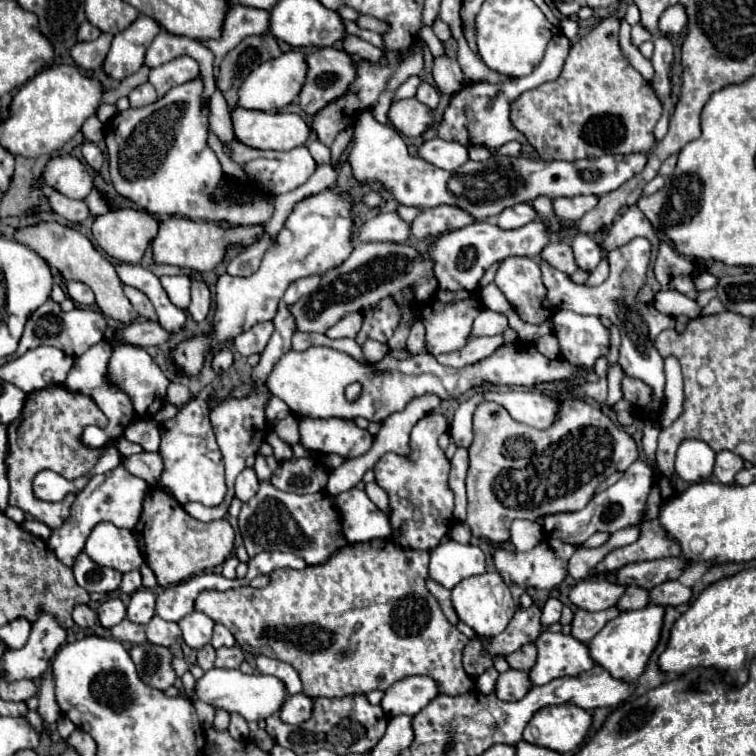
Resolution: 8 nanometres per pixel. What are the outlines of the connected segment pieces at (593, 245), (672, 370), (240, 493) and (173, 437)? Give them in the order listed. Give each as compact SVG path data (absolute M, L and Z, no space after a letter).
M580 233L580 235L574 237L572 249L574 249L576 265L578 265L580 269L584 269L584 271L592 271L592 269L600 263L600 259L602 259L602 249L600 249L600 245L598 245L592 237L588 237L588 235L584 235L584 233Z
M674 355L666 357L666 399L660 413L660 427L670 427L682 413L684 405L684 389L682 389L682 371L678 359Z
M244 469L238 477L236 477L236 497L240 501L248 501L258 493L258 477L254 473L254 469Z
M192 399L184 405L178 415L164 423L160 455L164 459L164 473L160 485L170 493L180 505L198 501L206 507L216 507L224 501L226 483L224 483L224 461L216 445L214 431L210 425L210 405L202 399Z

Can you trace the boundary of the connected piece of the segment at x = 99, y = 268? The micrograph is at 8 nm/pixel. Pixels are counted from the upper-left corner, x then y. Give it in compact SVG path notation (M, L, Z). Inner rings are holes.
M38 223L38 225L18 229L16 239L20 243L32 247L40 257L44 257L50 263L50 267L54 267L62 273L62 277L66 281L74 279L74 281L82 281L82 283L90 285L96 295L96 305L106 317L112 317L126 325L134 323L136 313L134 313L130 301L126 299L126 295L122 293L122 281L114 269L114 263L110 259L106 259L100 251L96 251L86 235L82 235L76 229L64 227L60 223Z

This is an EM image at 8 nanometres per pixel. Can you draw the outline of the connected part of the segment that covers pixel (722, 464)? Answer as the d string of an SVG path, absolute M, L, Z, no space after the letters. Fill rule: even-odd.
M720 451L716 453L716 463L714 463L714 477L728 485L734 481L736 473L744 467L744 461L736 455L736 453L730 453L730 451Z

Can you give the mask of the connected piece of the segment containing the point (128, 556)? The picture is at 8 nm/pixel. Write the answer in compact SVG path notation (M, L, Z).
M98 523L92 529L84 551L94 563L120 573L140 569L144 563L136 537L128 529L118 529L110 523Z

